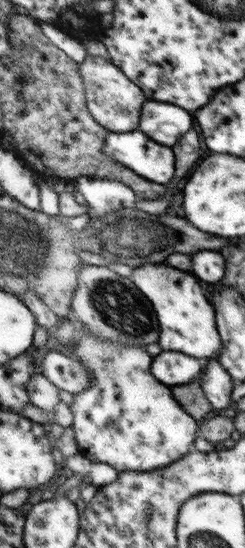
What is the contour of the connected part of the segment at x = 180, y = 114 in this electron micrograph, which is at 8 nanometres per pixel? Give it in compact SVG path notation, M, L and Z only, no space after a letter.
M146 100L138 130L151 137L152 141L157 141L159 145L173 147L192 129L192 124L193 117L185 109L171 103Z

